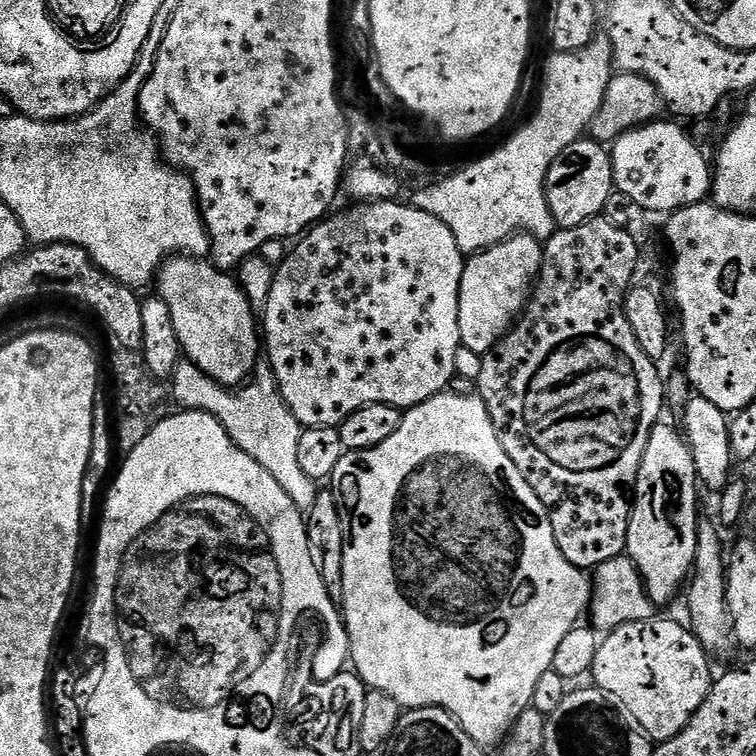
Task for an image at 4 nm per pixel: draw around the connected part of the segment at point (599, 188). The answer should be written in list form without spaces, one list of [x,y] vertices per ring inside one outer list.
[[[591,138],[575,140],[550,166],[544,183],[544,197],[548,199],[550,214],[560,228],[582,226],[588,220],[595,220],[614,196],[612,178],[612,154],[601,141]]]

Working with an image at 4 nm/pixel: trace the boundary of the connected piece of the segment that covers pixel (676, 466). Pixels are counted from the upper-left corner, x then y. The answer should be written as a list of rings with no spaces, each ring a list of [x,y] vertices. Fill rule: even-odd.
[[[667,422],[656,424],[638,470],[626,555],[634,562],[644,580],[644,589],[657,606],[670,603],[679,592],[681,595],[682,585],[689,579],[696,562],[696,488],[694,458],[687,440]]]

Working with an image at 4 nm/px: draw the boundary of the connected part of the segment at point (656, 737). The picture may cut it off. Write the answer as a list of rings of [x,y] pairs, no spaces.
[[[660,619],[630,622],[612,629],[601,639],[600,649],[590,673],[591,679],[596,679],[593,680],[595,687],[599,688],[609,701],[619,705],[630,717],[631,723],[656,744],[666,743],[687,726],[698,706],[702,706],[702,702],[708,697],[714,683],[712,668],[708,665],[709,653],[691,627],[684,625],[683,628],[676,620]]]

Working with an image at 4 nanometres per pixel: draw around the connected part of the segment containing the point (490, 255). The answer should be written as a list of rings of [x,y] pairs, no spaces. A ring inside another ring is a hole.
[[[517,234],[509,240],[477,252],[464,265],[462,282],[460,283],[460,339],[466,342],[466,348],[477,354],[492,351],[496,343],[510,331],[520,319],[533,291],[540,267],[544,261],[544,244],[536,237],[527,234]]]

